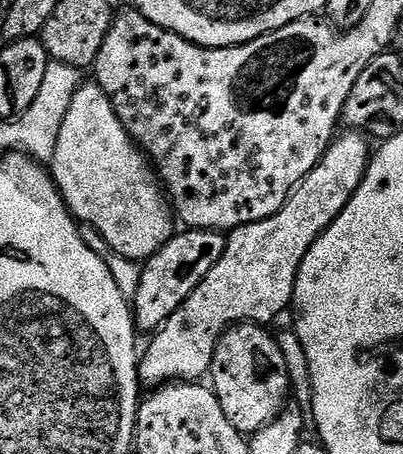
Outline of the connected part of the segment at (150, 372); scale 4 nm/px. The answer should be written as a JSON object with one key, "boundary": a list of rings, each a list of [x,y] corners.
{"boundary":[[[350,128],[345,131],[347,134],[339,133],[330,147],[324,152],[324,156],[308,172],[308,176],[299,186],[294,189],[293,194],[276,212],[276,216],[268,216],[268,220],[256,220],[252,224],[244,224],[240,228],[229,231],[224,256],[216,260],[212,272],[200,280],[196,292],[168,316],[168,320],[153,335],[154,339],[150,343],[145,343],[138,359],[138,381],[147,387],[157,388],[166,385],[167,382],[192,382],[202,380],[209,375],[210,365],[216,352],[216,344],[222,339],[222,334],[229,330],[231,326],[239,324],[270,324],[274,322],[282,313],[291,309],[294,300],[294,289],[296,288],[296,276],[300,272],[300,264],[304,256],[308,256],[308,248],[322,231],[326,230],[344,212],[348,200],[356,188],[364,180],[366,170],[370,167],[372,157],[372,145],[365,138],[363,131],[358,128]]]}

